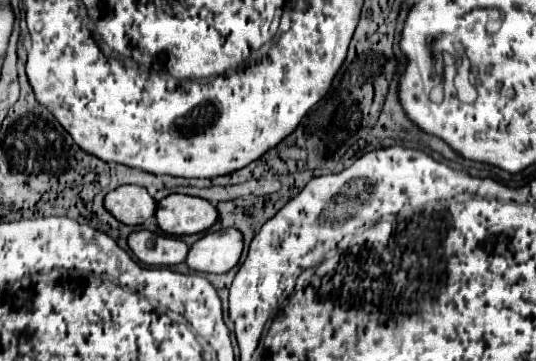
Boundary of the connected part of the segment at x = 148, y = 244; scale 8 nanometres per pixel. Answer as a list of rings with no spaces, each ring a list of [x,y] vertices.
[[[147,229],[129,233],[127,243],[133,255],[147,265],[175,265],[181,263],[189,251],[189,245],[179,237],[159,235]]]

